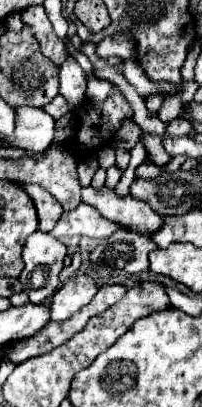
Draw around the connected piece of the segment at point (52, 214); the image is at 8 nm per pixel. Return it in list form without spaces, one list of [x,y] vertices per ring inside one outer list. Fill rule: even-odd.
[[[20,184],[20,186],[34,200],[34,206],[38,212],[38,222],[40,222],[38,228],[42,232],[50,232],[62,214],[62,206],[58,206],[56,198],[52,198],[44,188],[40,188],[36,184]]]

